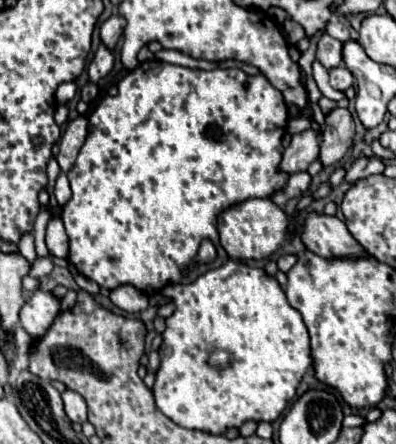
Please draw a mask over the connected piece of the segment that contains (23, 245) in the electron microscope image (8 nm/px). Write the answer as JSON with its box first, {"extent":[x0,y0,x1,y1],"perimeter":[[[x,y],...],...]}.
{"extent":[18,232,36,264],"perimeter":[[[30,232],[22,234],[22,238],[18,240],[18,250],[22,252],[22,256],[32,264],[36,260],[36,250],[34,250],[34,236]]]}

